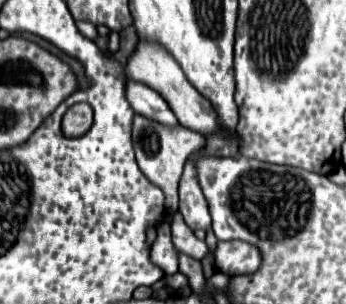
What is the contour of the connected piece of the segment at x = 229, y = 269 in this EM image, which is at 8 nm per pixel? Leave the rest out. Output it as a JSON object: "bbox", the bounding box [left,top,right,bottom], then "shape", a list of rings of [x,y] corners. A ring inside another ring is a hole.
{"bbox":[214,241,262,277],"shape":[[[218,241],[214,261],[218,271],[234,277],[258,271],[262,265],[262,255],[258,247],[246,241]]]}

